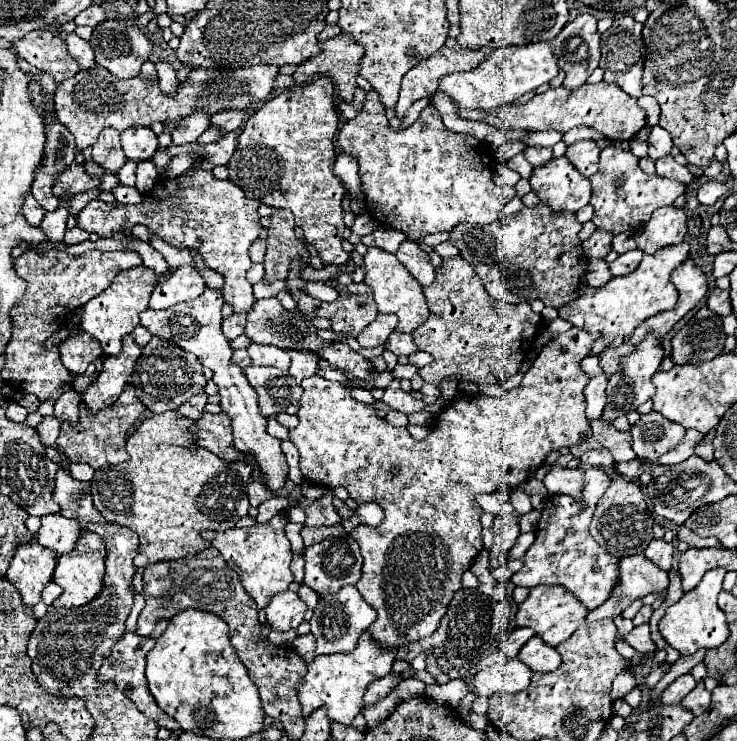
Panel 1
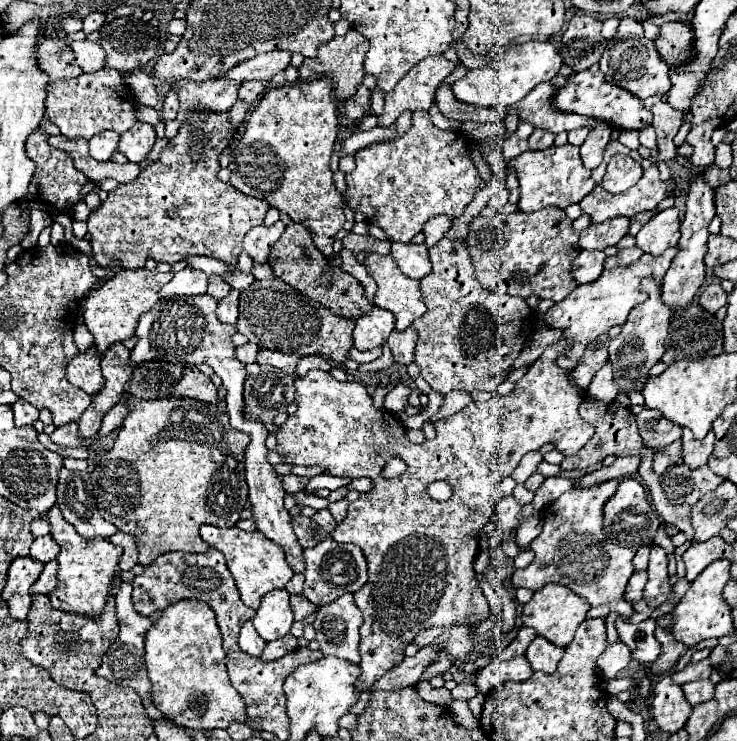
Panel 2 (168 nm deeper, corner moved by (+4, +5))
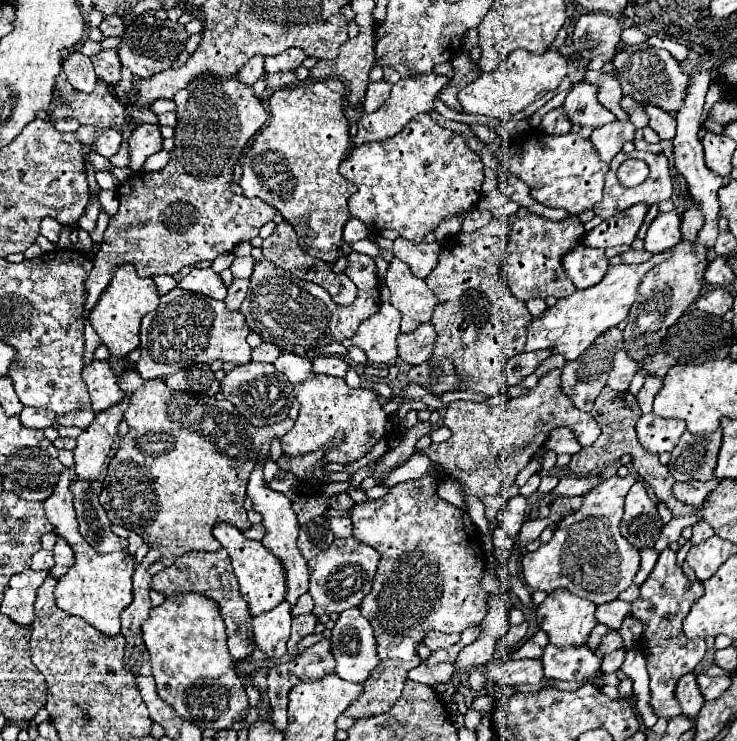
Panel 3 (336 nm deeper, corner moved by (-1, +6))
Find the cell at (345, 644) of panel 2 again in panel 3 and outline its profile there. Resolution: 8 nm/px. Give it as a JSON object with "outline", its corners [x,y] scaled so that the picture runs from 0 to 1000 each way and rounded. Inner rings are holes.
{"outline":[[[487,819],[468,822],[460,827],[455,846],[449,852],[449,870],[452,870],[452,887],[457,892],[455,908],[468,919],[484,919],[493,922],[501,908],[512,900],[512,879],[509,879],[509,860],[501,838],[490,830]]]}

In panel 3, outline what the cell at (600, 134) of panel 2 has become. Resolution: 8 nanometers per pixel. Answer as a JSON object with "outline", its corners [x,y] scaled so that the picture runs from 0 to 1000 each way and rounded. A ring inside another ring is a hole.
{"outline":[[[832,163],[824,166],[802,179],[802,193],[815,212],[815,217],[826,220],[845,198],[848,190],[856,190],[862,185],[862,171],[856,163]]]}

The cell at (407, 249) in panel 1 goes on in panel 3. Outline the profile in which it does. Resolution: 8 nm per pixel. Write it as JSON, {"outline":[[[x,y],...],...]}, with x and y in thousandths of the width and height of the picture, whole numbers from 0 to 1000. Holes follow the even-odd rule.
{"outline":[[[539,320],[533,325],[533,341],[539,350],[544,350],[547,355],[555,358],[558,368],[577,377],[593,358],[593,344],[596,344],[598,333],[596,328],[558,328],[547,320]]]}

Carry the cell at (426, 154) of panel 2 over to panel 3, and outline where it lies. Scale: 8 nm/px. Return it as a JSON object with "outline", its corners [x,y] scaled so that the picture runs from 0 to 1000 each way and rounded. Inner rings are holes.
{"outline":[[[582,152],[560,158],[528,193],[482,198],[460,231],[484,252],[484,260],[474,266],[476,290],[490,296],[498,309],[536,309],[558,328],[571,328],[607,290],[639,282],[653,266],[655,247],[653,212],[636,204],[623,179],[596,171]]]}

